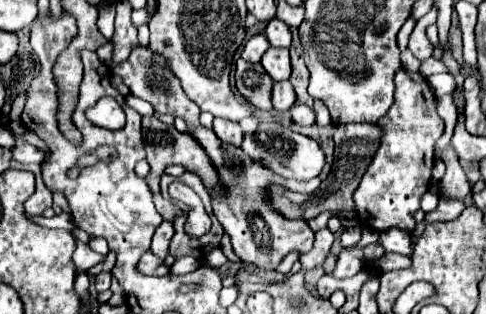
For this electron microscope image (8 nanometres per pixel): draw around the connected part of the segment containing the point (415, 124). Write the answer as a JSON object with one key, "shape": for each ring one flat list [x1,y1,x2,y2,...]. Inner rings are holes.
{"shape":[[398,69,394,75,396,95,390,111,380,117,374,125,382,131,380,147,366,169,358,191,354,193,356,207,360,215,360,223,364,227,372,227,378,231,400,227,404,231,412,231,414,211,420,209,420,197,428,191,432,181,432,165,434,165,434,143,444,133,444,121,436,113,436,97,428,81,420,73,408,73,406,69]]}

